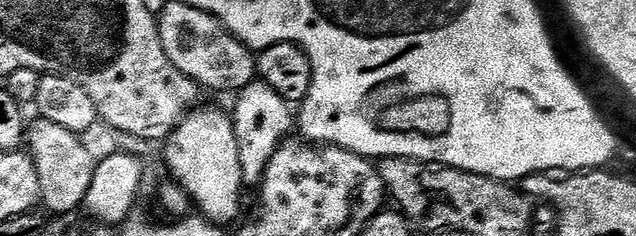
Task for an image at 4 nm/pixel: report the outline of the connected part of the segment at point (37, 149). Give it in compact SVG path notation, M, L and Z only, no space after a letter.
M33 119L26 128L26 151L32 157L38 182L40 183L40 199L43 207L48 207L52 214L57 217L67 217L67 212L72 212L77 207L83 205L86 194L90 194L90 181L94 179L94 170L98 163L98 156L95 156L86 145L83 144L81 137L75 132L57 126L55 122L49 120Z

